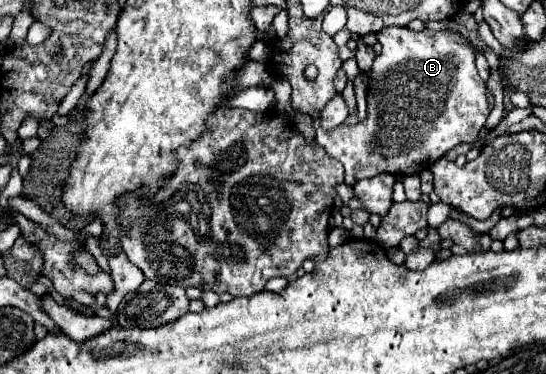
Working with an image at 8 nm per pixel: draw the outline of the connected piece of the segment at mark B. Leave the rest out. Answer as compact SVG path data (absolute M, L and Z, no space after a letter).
M386 27L378 33L378 41L382 45L382 53L374 59L372 69L368 73L368 91L366 91L366 101L368 101L368 117L356 125L342 125L336 127L328 133L324 133L324 129L318 125L318 115L312 117L314 121L314 129L316 129L316 143L320 147L326 149L326 153L334 159L338 159L344 165L344 183L346 185L354 185L360 179L370 179L378 173L390 173L390 175L414 175L418 171L428 169L436 159L440 159L442 155L446 155L454 145L458 143L474 143L478 131L484 127L488 115L490 115L490 105L488 105L488 97L486 97L486 83L480 79L478 71L476 71L476 49L472 43L468 43L464 37L460 37L460 33L454 31L412 31L408 27Z

